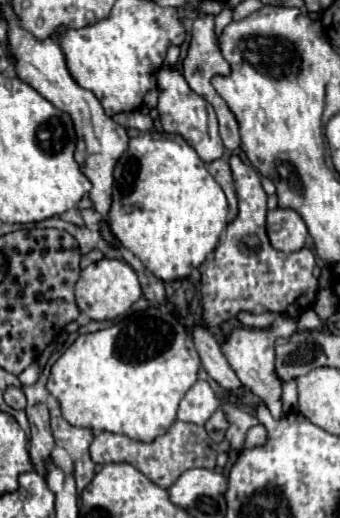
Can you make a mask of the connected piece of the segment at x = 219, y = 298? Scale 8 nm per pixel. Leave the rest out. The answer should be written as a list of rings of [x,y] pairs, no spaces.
[[[238,156],[230,158],[238,196],[238,216],[220,236],[216,250],[200,266],[202,274],[202,326],[214,328],[246,310],[252,314],[276,312],[298,318],[310,310],[318,296],[318,280],[312,276],[314,254],[308,248],[298,252],[280,252],[272,248],[266,236],[266,192],[260,184],[260,174],[244,164]]]

